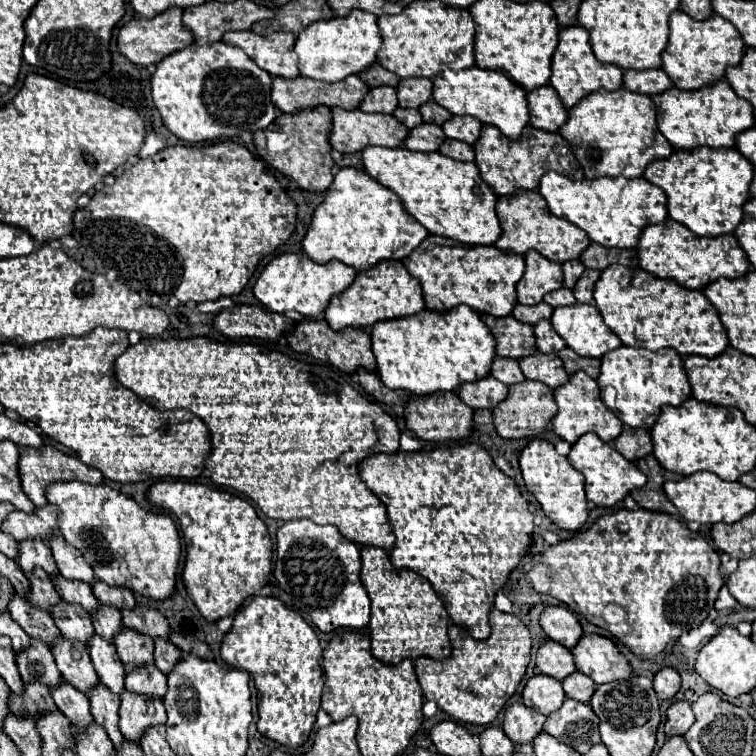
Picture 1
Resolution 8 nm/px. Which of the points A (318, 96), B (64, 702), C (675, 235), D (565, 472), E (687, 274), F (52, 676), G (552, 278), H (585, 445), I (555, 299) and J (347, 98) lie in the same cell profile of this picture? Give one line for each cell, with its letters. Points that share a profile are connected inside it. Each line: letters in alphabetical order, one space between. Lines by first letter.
A J
B
C E
D
F
G
H
I

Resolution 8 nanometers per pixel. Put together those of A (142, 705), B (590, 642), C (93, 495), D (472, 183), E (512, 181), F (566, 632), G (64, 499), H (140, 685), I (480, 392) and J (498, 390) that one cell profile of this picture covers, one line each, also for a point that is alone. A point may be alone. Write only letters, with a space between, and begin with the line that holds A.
A
B
C G
D
E
F
H
I J

